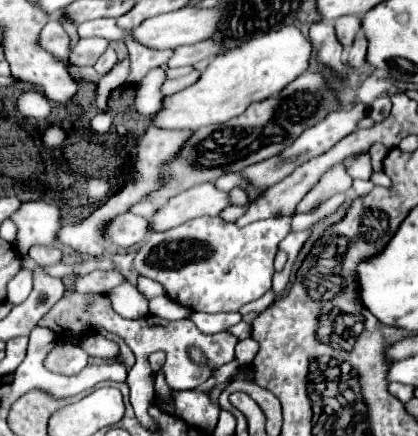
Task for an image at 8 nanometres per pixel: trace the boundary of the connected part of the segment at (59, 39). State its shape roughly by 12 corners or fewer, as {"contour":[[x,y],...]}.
{"contour":[[58,20],[40,34],[40,46],[68,58],[68,34]]}

